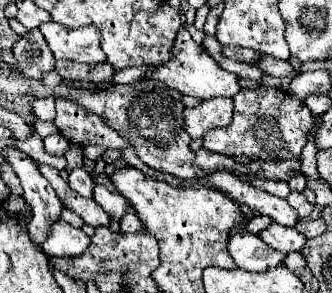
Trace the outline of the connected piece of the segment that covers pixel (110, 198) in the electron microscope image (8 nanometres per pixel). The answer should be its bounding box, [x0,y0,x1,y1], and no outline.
[94,186,128,220]

